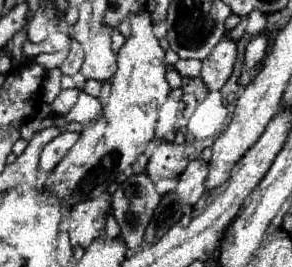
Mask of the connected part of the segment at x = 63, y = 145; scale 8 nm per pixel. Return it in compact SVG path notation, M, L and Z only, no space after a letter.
M63 130L57 138L53 138L53 140L43 148L41 160L39 160L39 168L51 172L51 170L61 162L61 158L67 154L67 150L69 150L77 140L79 140L79 134L77 134L77 132Z

